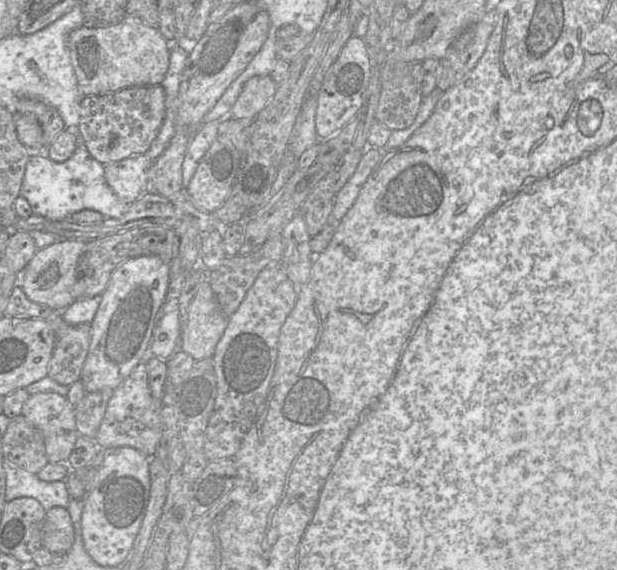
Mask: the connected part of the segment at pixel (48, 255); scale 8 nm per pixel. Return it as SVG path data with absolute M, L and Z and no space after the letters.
M63 239L46 248L37 249L22 274L16 275L16 285L23 289L31 301L46 305L55 312L62 312L76 300L71 294L71 287L76 281L76 268L86 245L87 241Z

